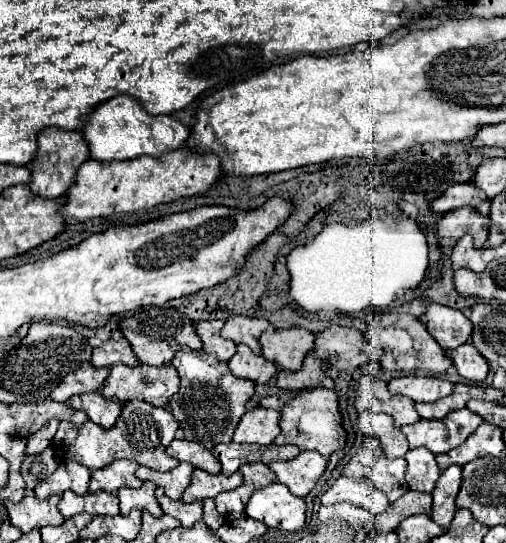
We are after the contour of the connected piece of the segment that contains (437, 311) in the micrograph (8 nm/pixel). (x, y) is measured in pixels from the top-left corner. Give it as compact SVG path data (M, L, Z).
M440 304L428 306L426 326L428 326L428 332L436 338L436 342L444 350L456 348L456 346L468 342L470 334L472 334L470 318L466 318L460 310L440 306Z

